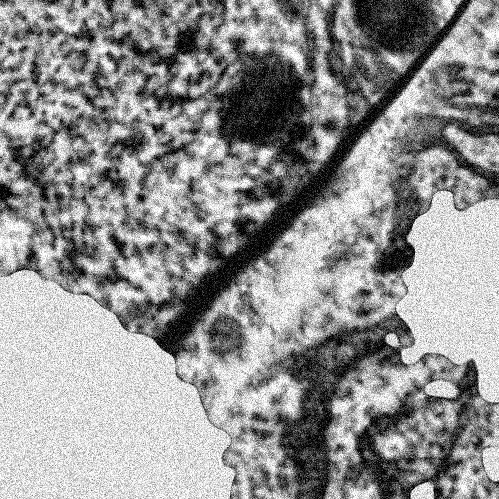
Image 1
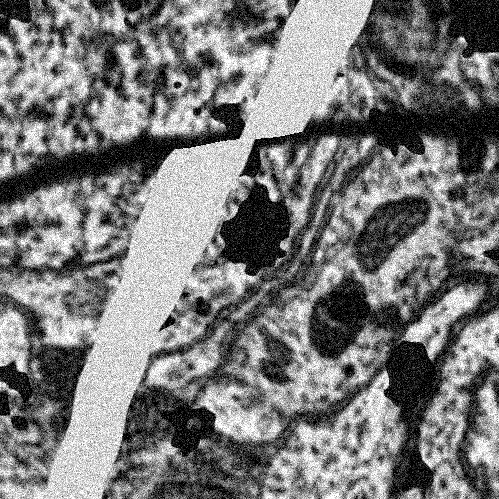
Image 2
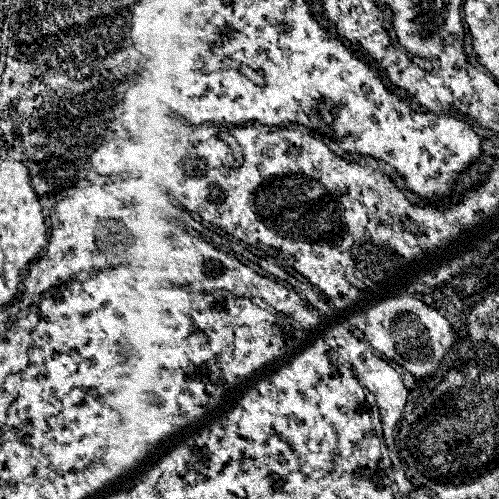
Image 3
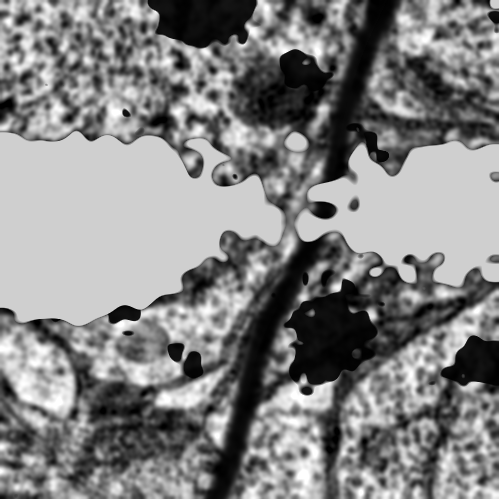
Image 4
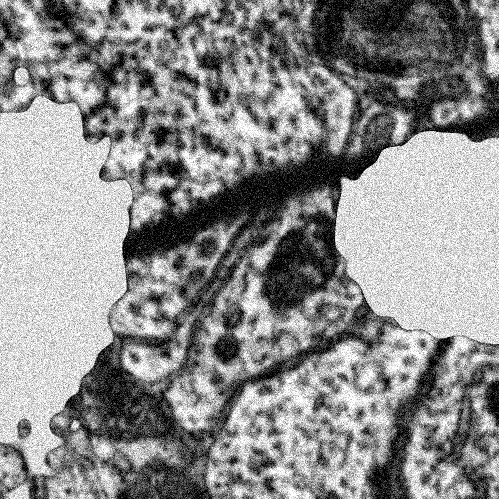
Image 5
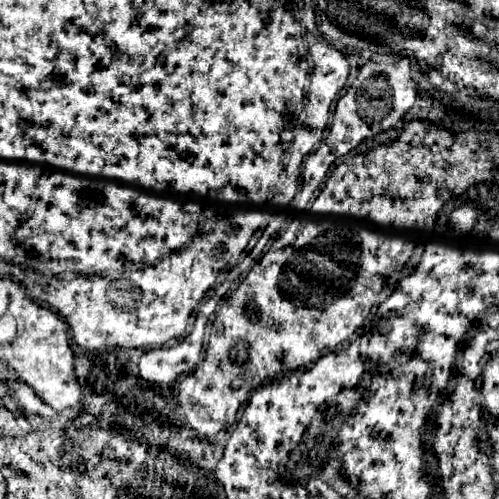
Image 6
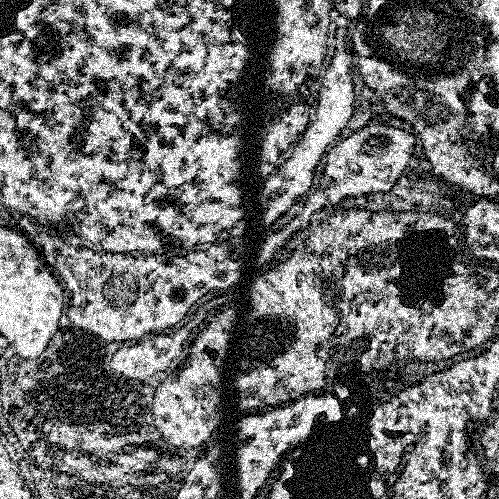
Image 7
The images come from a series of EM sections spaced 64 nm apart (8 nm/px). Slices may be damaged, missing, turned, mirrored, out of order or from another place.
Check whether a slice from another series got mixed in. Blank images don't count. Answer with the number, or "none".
none

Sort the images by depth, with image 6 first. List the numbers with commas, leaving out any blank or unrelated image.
6, 3, 5, 2, 7, 4, 1

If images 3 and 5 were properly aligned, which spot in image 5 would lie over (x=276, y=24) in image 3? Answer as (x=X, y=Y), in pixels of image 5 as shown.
(x=365, y=449)

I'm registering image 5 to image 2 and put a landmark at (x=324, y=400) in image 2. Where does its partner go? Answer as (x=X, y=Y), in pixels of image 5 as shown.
(x=268, y=364)

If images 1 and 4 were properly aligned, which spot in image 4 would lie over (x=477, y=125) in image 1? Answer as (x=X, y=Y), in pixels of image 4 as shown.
(x=469, y=134)

